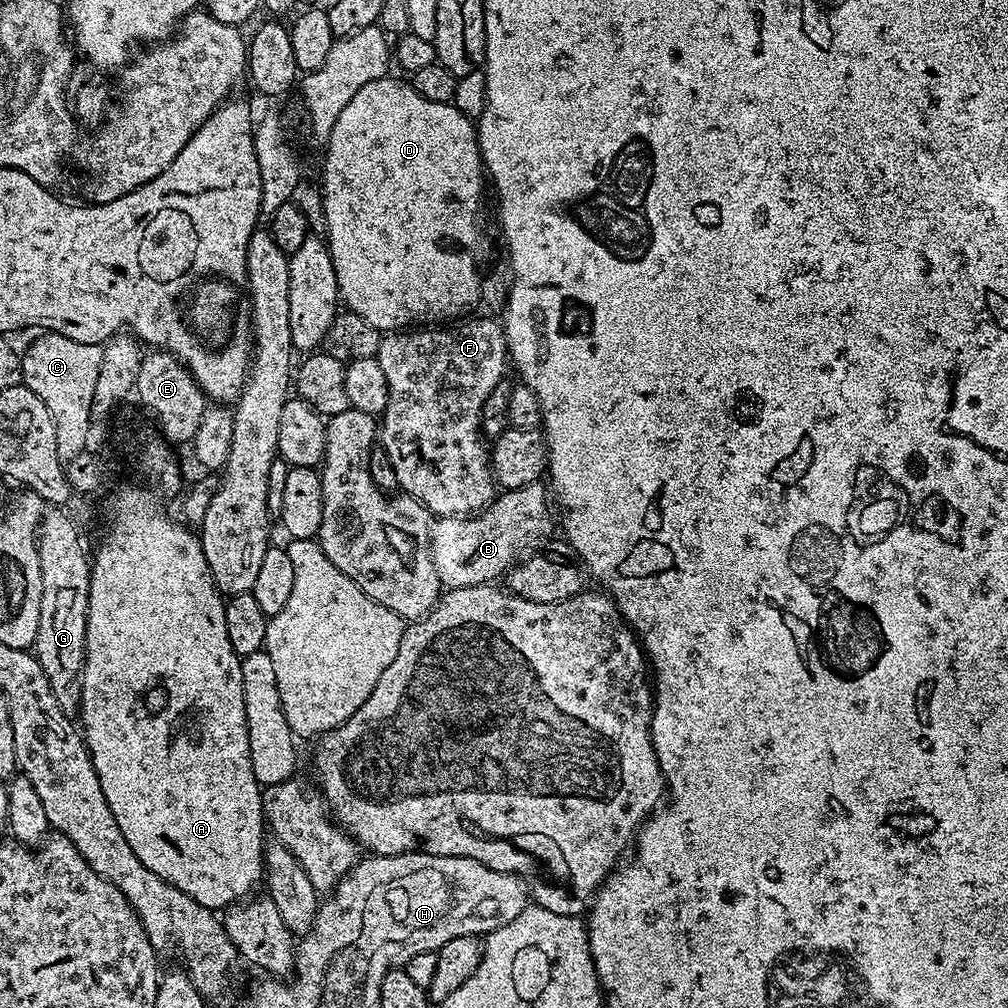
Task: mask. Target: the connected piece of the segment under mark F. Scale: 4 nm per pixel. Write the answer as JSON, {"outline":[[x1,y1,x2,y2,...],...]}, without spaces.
{"outline":[[464,318,459,322,449,323,447,326,424,326,419,330,397,330,381,335,380,345,375,358,378,366,382,366,382,372,386,374,386,380,390,385,390,407,382,417,382,427,378,432,379,443,386,450,390,462,394,466,394,474,398,474,400,483,399,491,405,496,412,496,433,517,441,516,470,516,487,508,498,495,498,485,494,475,494,469,490,463,490,448,485,437,481,433,481,416,483,403,491,396,494,386,505,379,504,364,509,363,508,340,504,336,501,321,496,318]]}

